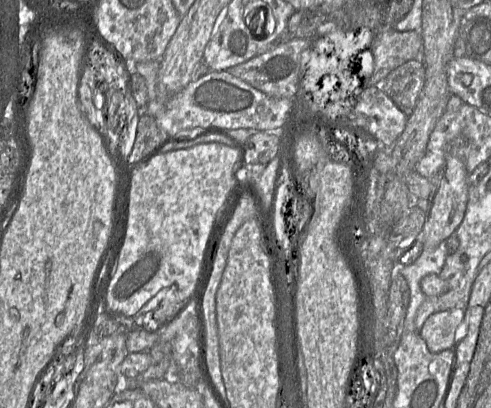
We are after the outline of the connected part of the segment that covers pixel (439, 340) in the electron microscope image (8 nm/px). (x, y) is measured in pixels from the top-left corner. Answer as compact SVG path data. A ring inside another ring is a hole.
M453 309L434 313L426 319L419 333L431 353L453 349L465 336L466 329L462 328L464 316L463 310Z

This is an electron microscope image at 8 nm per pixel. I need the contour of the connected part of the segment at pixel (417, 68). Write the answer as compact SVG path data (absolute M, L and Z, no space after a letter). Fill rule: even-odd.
M421 59L405 62L390 72L381 83L383 91L409 117L425 82L425 66Z

